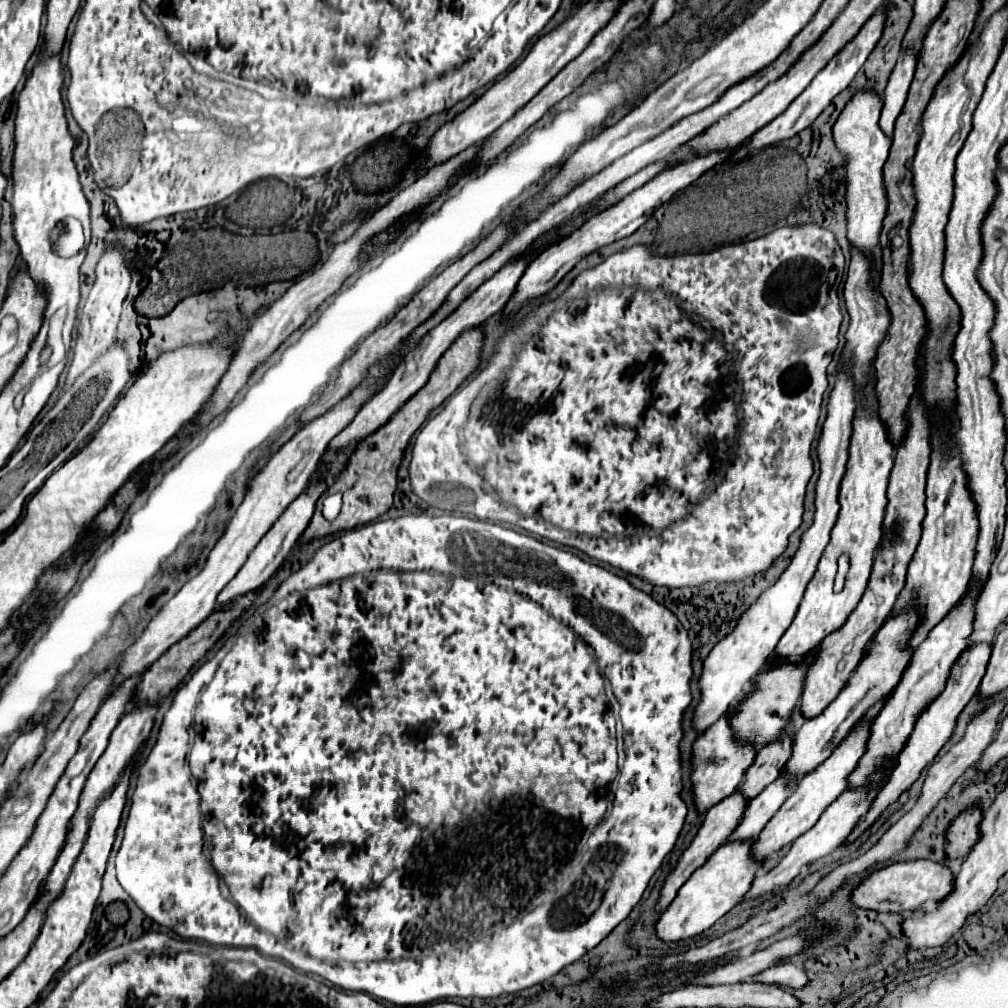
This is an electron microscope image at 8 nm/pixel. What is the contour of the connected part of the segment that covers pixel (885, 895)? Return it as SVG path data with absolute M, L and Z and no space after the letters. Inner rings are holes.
M913 860L913 862L897 862L879 872L873 872L867 880L859 884L851 900L857 908L901 914L901 912L917 912L929 900L941 902L953 892L953 888L955 888L955 874L947 864L939 864L933 860Z

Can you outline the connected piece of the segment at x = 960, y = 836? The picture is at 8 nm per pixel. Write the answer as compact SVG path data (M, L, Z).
M965 810L957 820L953 820L951 832L947 834L947 856L965 858L969 848L977 842L977 824L981 822L981 810Z

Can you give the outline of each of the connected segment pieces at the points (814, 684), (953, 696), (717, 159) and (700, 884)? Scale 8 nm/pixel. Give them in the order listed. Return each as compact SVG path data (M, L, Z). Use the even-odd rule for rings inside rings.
M915 394L911 400L911 408L909 408L909 432L905 440L901 442L901 448L897 448L897 454L895 454L895 466L893 466L889 488L887 488L889 504L885 510L885 520L883 520L883 538L875 552L869 584L863 592L863 598L859 600L857 608L849 614L845 624L839 630L831 632L821 642L821 652L817 654L817 660L809 668L807 678L805 678L805 692L801 700L801 716L805 716L805 720L819 716L835 700L835 696L839 696L839 692L845 688L847 680L851 678L853 670L863 658L865 642L881 628L901 588L905 586L907 566L919 544L921 522L925 518L925 478L927 478L927 468L929 468L929 452L931 452L929 424L925 418L925 406Z
M969 648L969 650L965 650L965 652L959 656L957 664L953 664L953 668L951 668L951 676L949 676L949 684L947 684L945 692L919 716L919 720L917 720L917 724L915 724L915 728L913 728L913 732L911 732L911 736L909 736L909 740L907 740L903 752L899 754L897 766L895 766L893 772L889 774L885 786L883 786L883 788L879 790L879 794L875 796L875 800L873 800L869 812L857 822L857 826L851 830L851 834L845 838L843 844L855 842L867 828L871 828L871 826L875 824L875 820L877 820L893 802L897 802L899 796L901 796L907 788L911 788L911 784L919 778L921 770L933 762L933 758L937 756L937 752L939 752L939 750L943 748L943 744L951 738L953 728L955 728L955 724L957 724L957 716L959 716L961 710L967 706L967 702L975 696L975 692L977 692L977 688L979 688L979 682L981 682L981 678L983 678L983 672L985 672L985 664L987 664L987 660L989 660L989 654L991 654L991 648Z
M725 150L725 152L713 152L709 156L697 156L689 162L681 162L673 168L667 168L665 172L661 172L661 176L655 176L653 180L649 180L649 184L645 184L643 188L637 188L635 192L631 192L629 196L625 196L625 200L621 200L621 204L615 204L613 208L593 216L593 220L587 220L577 232L573 232L573 236L557 242L555 246L549 246L541 256L537 256L537 260L533 260L533 264L529 264L525 276L521 278L521 284L517 286L517 292L513 294L513 298L509 300L507 304L507 312L513 312L517 306L521 306L525 300L529 298L535 298L535 296L543 296L547 294L581 258L589 256L591 252L615 242L615 240L621 240L621 238L627 238L631 236L639 226L643 226L651 216L653 212L669 202L673 198L673 194L677 194L679 190L687 188L693 180L697 180L703 172L711 170L713 166L721 164L733 150Z
M751 842L725 844L717 852L713 852L713 856L709 856L709 860L701 868L697 868L691 874L691 878L679 888L677 898L657 920L655 924L657 938L665 942L679 942L693 938L705 932L707 928L711 928L723 914L727 914L735 904L739 904L739 900L749 890L757 870L757 864L751 862L749 850L751 850Z

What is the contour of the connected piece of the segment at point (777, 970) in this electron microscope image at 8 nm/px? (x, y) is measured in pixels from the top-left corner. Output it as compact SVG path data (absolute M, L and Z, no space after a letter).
M791 962L787 964L779 964L773 966L761 974L757 974L753 978L755 982L763 982L763 984L779 984L779 986L789 986L789 988L805 988L811 978L807 976L807 972L803 968L793 966Z

